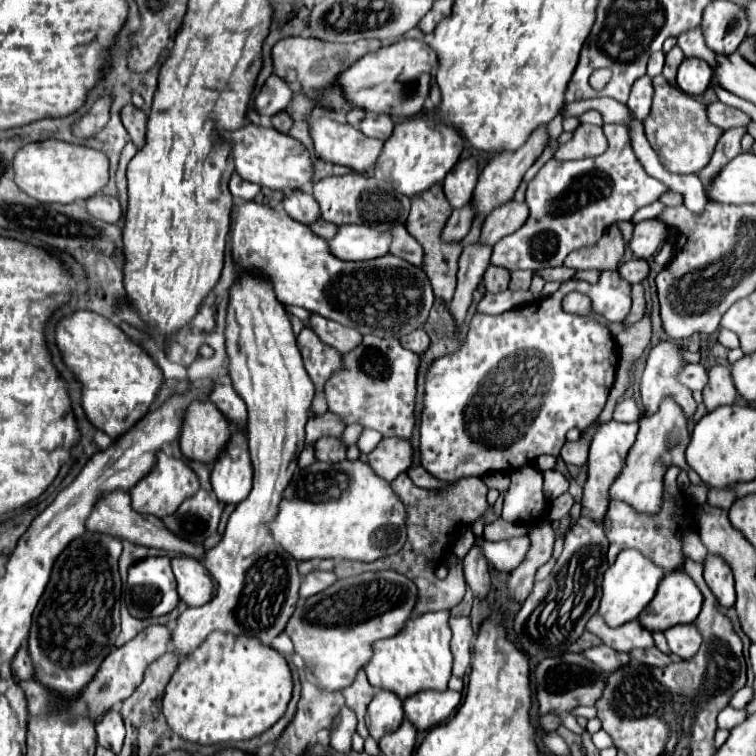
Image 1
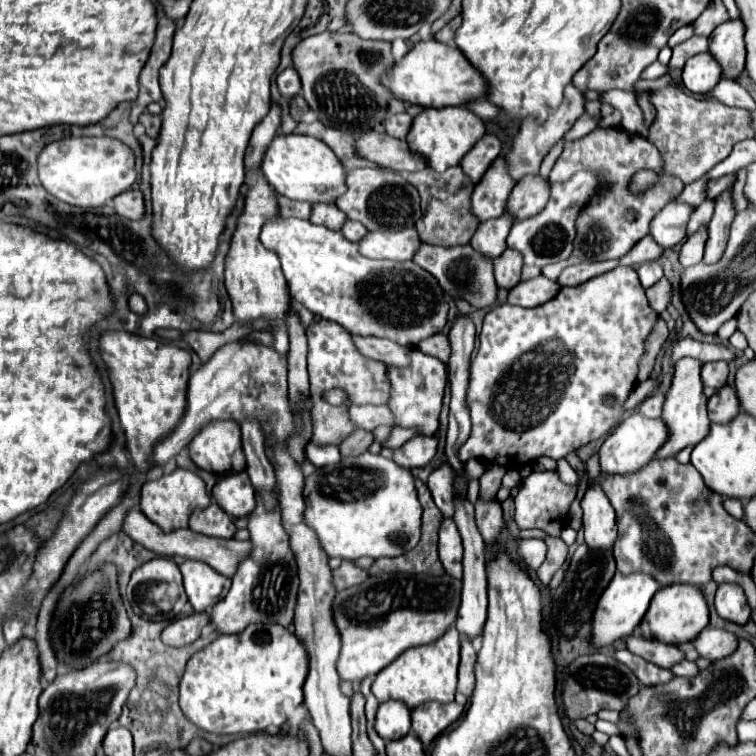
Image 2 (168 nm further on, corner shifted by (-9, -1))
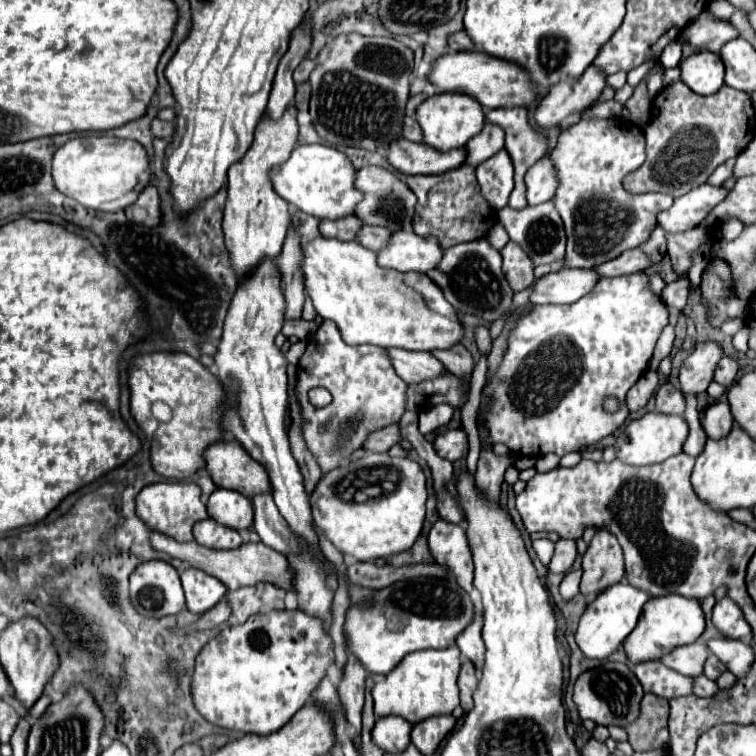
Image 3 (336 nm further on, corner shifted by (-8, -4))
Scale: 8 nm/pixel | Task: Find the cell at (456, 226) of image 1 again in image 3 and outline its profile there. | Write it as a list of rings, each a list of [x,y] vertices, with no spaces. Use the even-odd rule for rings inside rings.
[[[505,149],[477,167],[477,181],[481,185],[481,193],[483,197],[487,197],[487,203],[497,211],[507,205],[509,195],[515,187],[513,173],[513,163]]]

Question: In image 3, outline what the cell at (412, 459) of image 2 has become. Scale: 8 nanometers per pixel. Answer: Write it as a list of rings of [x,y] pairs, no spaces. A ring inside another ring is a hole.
[[[459,427],[459,429],[447,429],[447,431],[439,433],[433,445],[435,445],[435,449],[439,451],[439,455],[443,459],[449,459],[453,463],[465,459],[467,451],[469,451],[467,433],[465,433],[463,427]]]

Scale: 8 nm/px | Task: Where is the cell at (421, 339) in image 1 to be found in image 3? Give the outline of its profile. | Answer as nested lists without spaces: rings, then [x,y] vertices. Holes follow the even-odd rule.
[[[455,345],[451,349],[445,351],[433,351],[433,355],[445,365],[445,369],[449,373],[453,373],[455,377],[471,377],[475,361],[471,357],[471,353],[463,347],[463,345]]]

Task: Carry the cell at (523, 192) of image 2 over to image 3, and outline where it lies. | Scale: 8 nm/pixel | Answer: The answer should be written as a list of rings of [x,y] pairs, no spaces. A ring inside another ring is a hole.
[[[549,157],[539,159],[525,175],[527,183],[527,201],[529,205],[539,205],[549,199],[553,199],[559,181],[557,181],[557,169]]]

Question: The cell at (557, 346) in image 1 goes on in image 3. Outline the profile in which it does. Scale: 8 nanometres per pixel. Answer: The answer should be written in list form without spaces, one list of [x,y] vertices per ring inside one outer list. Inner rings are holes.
[[[645,273],[603,277],[587,297],[571,305],[535,305],[531,313],[521,315],[517,327],[511,331],[501,367],[483,389],[481,405],[491,407],[485,417],[491,443],[505,443],[519,455],[543,457],[555,453],[563,457],[615,433],[629,415],[625,395],[647,371],[655,343],[667,323],[669,309],[663,299],[651,291]],[[609,395],[619,399],[619,409],[613,413],[603,407]]]

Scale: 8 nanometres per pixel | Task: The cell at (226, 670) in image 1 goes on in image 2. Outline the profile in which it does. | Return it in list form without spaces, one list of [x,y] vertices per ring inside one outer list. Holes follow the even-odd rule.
[[[252,624],[234,636],[218,636],[204,650],[196,652],[180,680],[180,708],[184,716],[204,732],[212,734],[256,734],[280,728],[288,720],[288,708],[296,708],[304,696],[302,686],[308,674],[308,654],[296,636],[282,626]]]

